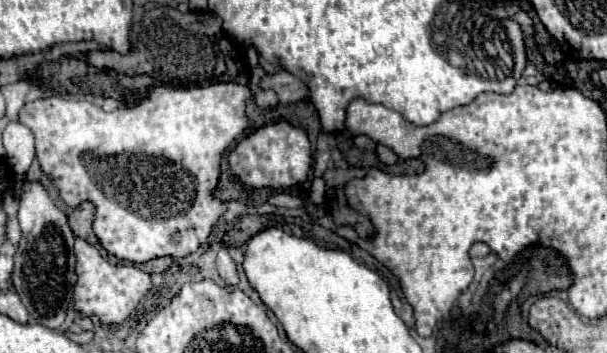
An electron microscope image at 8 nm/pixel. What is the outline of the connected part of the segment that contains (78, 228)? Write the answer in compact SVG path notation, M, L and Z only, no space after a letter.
M82 202L74 210L74 214L68 218L68 222L78 238L84 238L88 242L96 242L94 232L92 232L92 222L94 222L94 204L92 202Z

